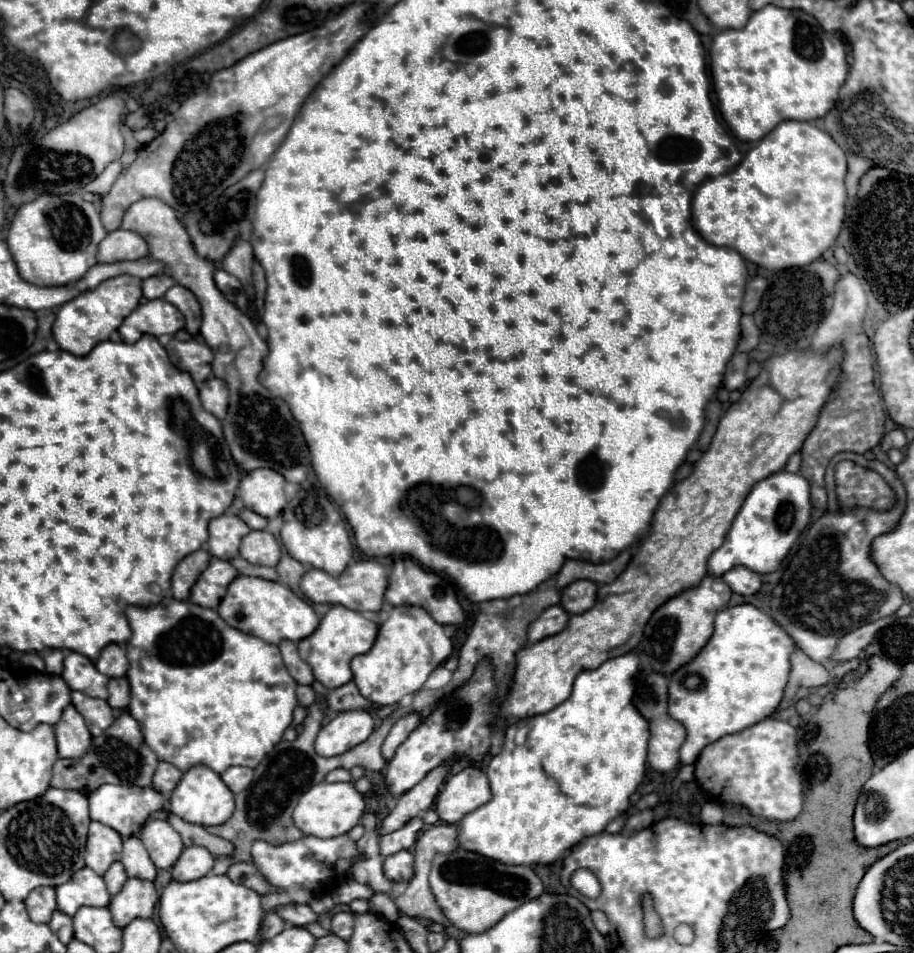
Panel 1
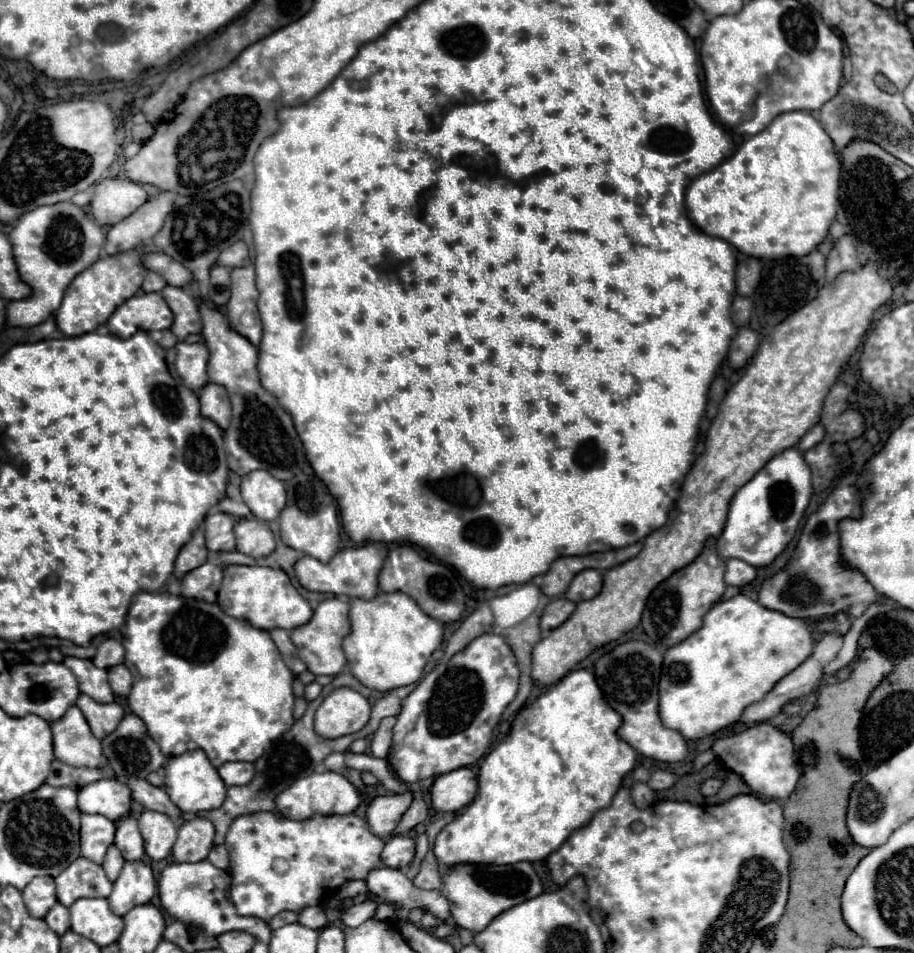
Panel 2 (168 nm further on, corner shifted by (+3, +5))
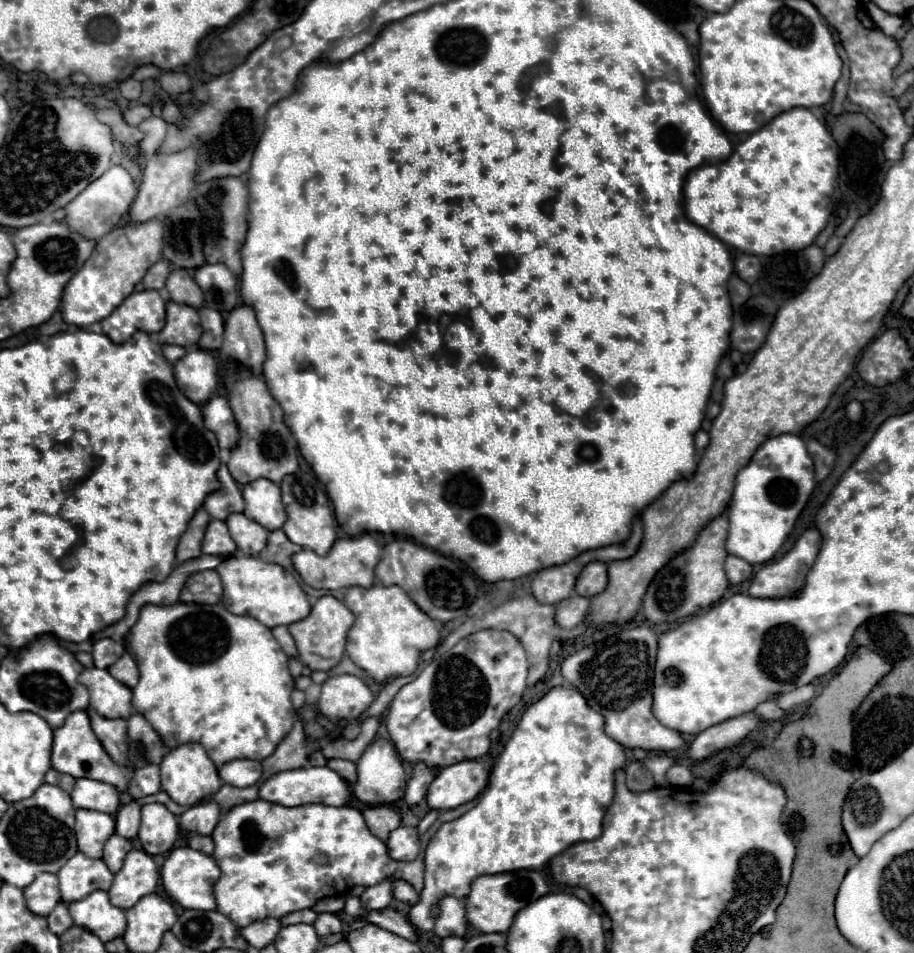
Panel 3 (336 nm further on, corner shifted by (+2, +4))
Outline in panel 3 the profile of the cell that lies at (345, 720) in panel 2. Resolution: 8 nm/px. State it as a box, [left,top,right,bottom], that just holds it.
[318,675,374,721]

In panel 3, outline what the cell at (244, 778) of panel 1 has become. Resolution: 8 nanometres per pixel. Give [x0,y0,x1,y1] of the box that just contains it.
[218,759,262,787]

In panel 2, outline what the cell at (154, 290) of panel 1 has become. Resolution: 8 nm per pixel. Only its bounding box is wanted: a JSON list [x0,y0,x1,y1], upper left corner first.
[143,272,167,292]

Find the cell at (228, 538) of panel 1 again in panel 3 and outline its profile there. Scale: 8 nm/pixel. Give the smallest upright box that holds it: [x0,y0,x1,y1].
[202,519,236,557]

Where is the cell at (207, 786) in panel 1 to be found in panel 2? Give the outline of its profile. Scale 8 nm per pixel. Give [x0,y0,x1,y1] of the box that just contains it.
[165,750,227,812]

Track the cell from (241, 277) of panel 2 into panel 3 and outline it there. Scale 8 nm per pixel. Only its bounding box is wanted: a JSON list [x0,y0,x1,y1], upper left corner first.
[222,305,264,375]

